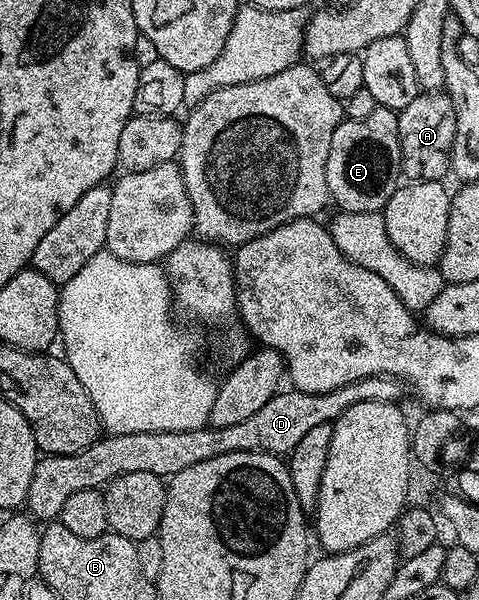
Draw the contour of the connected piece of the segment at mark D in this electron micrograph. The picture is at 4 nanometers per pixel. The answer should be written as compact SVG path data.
M372 375L365 377L363 381L333 389L331 393L285 390L278 390L271 401L263 405L263 409L257 410L252 417L247 417L247 421L242 421L239 425L206 425L179 433L106 434L86 451L74 455L45 455L38 458L35 477L31 477L28 514L38 521L56 520L71 493L79 493L79 489L92 487L104 488L123 473L155 473L162 477L172 477L175 473L183 473L183 469L191 469L191 465L199 465L199 461L211 461L211 457L223 457L223 453L236 451L262 451L278 457L288 456L308 431L324 423L336 423L340 415L351 409L351 405L359 405L363 401L397 403L401 391L403 392L403 384L400 379L392 379L389 375Z

